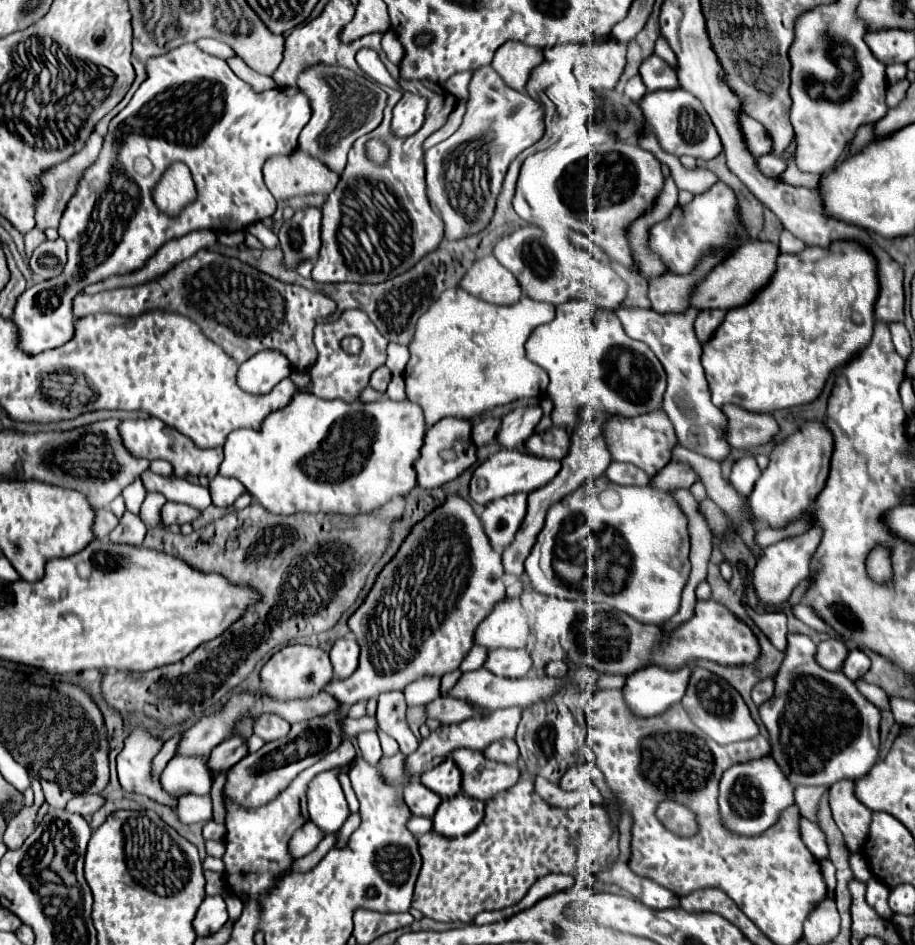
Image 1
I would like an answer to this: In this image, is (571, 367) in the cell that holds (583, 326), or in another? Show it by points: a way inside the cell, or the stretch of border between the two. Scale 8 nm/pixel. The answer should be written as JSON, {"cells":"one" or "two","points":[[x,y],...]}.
{"cells":"one","points":[[573,346]]}

